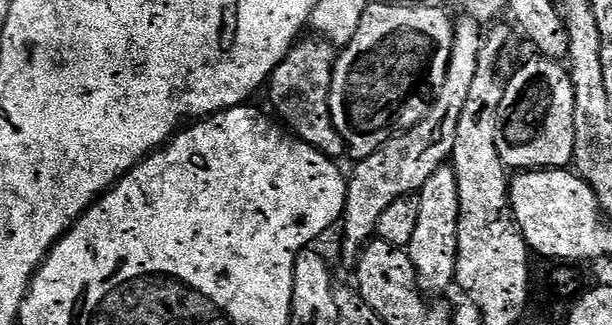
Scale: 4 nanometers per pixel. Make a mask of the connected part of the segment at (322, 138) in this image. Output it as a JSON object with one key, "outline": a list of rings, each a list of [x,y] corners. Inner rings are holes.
{"outline":[[[303,39],[295,43],[290,53],[278,63],[276,70],[270,75],[270,104],[278,111],[277,119],[298,139],[320,150],[325,156],[338,158],[338,155],[343,155],[344,145],[330,117],[330,87],[336,49],[329,40],[310,39],[314,40]]]}

